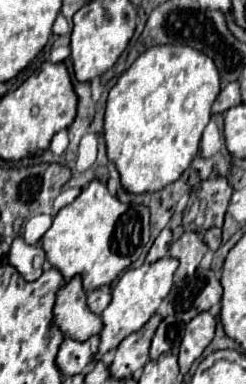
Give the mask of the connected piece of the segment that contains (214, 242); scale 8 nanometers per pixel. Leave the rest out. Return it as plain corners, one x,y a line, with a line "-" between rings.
210,228
210,230
206,230
206,232
202,234
204,242
210,246
210,250
212,250
212,252
220,246
220,234
222,234
222,230
220,230
220,228

